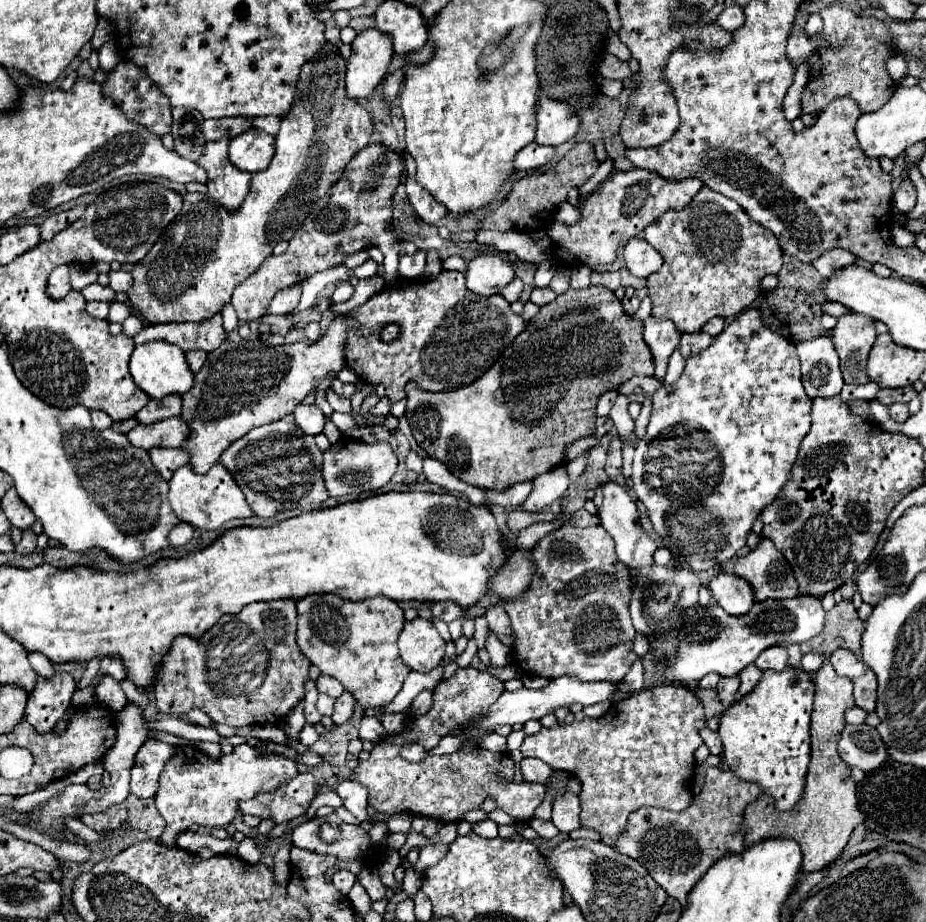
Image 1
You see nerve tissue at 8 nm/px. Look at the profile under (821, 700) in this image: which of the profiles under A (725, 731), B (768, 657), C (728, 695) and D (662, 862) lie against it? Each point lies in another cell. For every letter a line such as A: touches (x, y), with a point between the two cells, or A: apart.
A: touches (809, 758)
B: apart
C: apart
D: touches (743, 818)

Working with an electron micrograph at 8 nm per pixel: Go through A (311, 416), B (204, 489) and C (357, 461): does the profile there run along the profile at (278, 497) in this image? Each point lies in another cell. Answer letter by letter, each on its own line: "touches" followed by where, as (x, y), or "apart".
A: touches (301, 426)
B: touches (238, 485)
C: touches (323, 476)

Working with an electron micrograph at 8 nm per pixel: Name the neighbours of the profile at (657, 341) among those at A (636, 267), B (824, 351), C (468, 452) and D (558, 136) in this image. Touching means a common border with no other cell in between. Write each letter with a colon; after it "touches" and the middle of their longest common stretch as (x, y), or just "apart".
A: apart
B: apart
C: touches (649, 348)
D: apart

